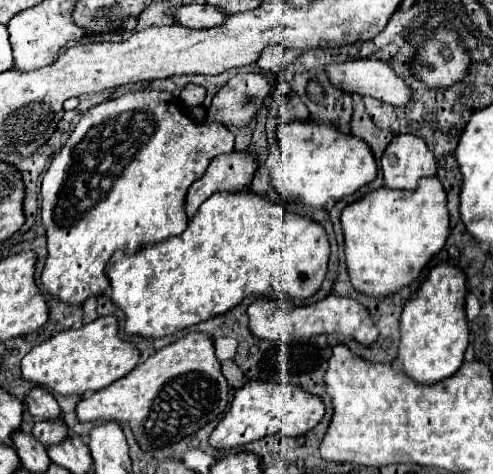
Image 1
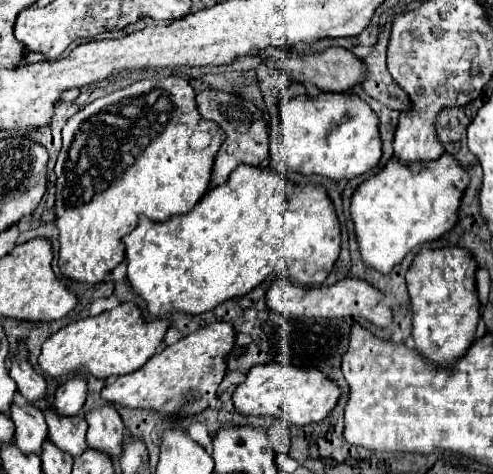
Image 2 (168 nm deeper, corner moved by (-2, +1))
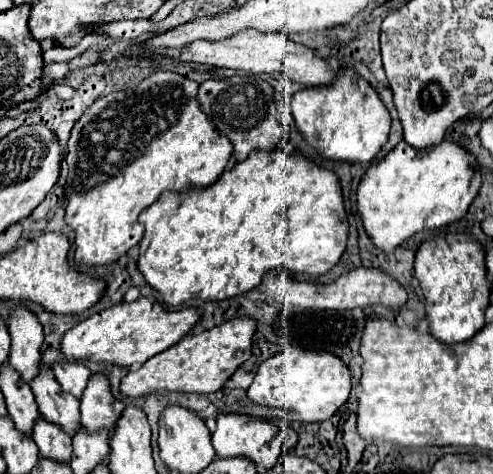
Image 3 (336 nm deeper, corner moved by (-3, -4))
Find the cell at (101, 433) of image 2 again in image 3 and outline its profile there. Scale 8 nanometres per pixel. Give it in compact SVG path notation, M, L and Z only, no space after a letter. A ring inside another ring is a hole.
M91 374L89 384L83 392L81 402L81 424L89 432L107 428L113 432L117 418L121 416L125 404L111 394L111 386L105 374Z

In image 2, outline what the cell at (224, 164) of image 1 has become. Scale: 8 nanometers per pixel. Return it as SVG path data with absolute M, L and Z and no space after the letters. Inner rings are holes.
M208 89L208 91L202 91L196 95L196 103L198 103L200 115L204 119L218 123L226 133L226 141L222 143L220 151L216 153L210 187L222 185L238 165L254 165L254 167L262 165L262 161L268 157L268 129L266 129L266 123L262 121L258 107L252 103L252 99Z

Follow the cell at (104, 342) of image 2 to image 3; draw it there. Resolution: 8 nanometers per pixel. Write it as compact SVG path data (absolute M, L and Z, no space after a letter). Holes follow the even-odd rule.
M155 298L119 302L111 308L105 308L89 316L87 320L71 328L61 342L61 350L69 360L87 358L93 362L111 362L111 364L127 366L127 368L133 364L145 364L151 356L171 348L183 336L187 336L189 330L199 322L201 314L203 312L197 308L181 308L181 310L165 308Z

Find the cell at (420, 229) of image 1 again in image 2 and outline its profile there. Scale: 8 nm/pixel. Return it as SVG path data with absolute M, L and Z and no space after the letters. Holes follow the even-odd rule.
M444 153L438 161L430 161L430 163L422 161L422 165L408 165L408 167L398 165L398 161L390 159L390 163L380 173L364 181L352 195L350 217L354 223L354 233L362 261L382 275L392 273L392 269L398 263L402 263L402 259L414 247L436 241L454 227L464 189L466 189L466 169L462 169L456 161L452 161L448 153Z

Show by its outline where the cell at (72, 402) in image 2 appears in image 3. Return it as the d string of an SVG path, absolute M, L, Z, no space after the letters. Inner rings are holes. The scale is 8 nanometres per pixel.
M57 360L51 368L63 392L69 392L75 398L81 398L87 386L87 380L91 376L91 370L87 366L81 366L81 362L69 362L69 360Z

